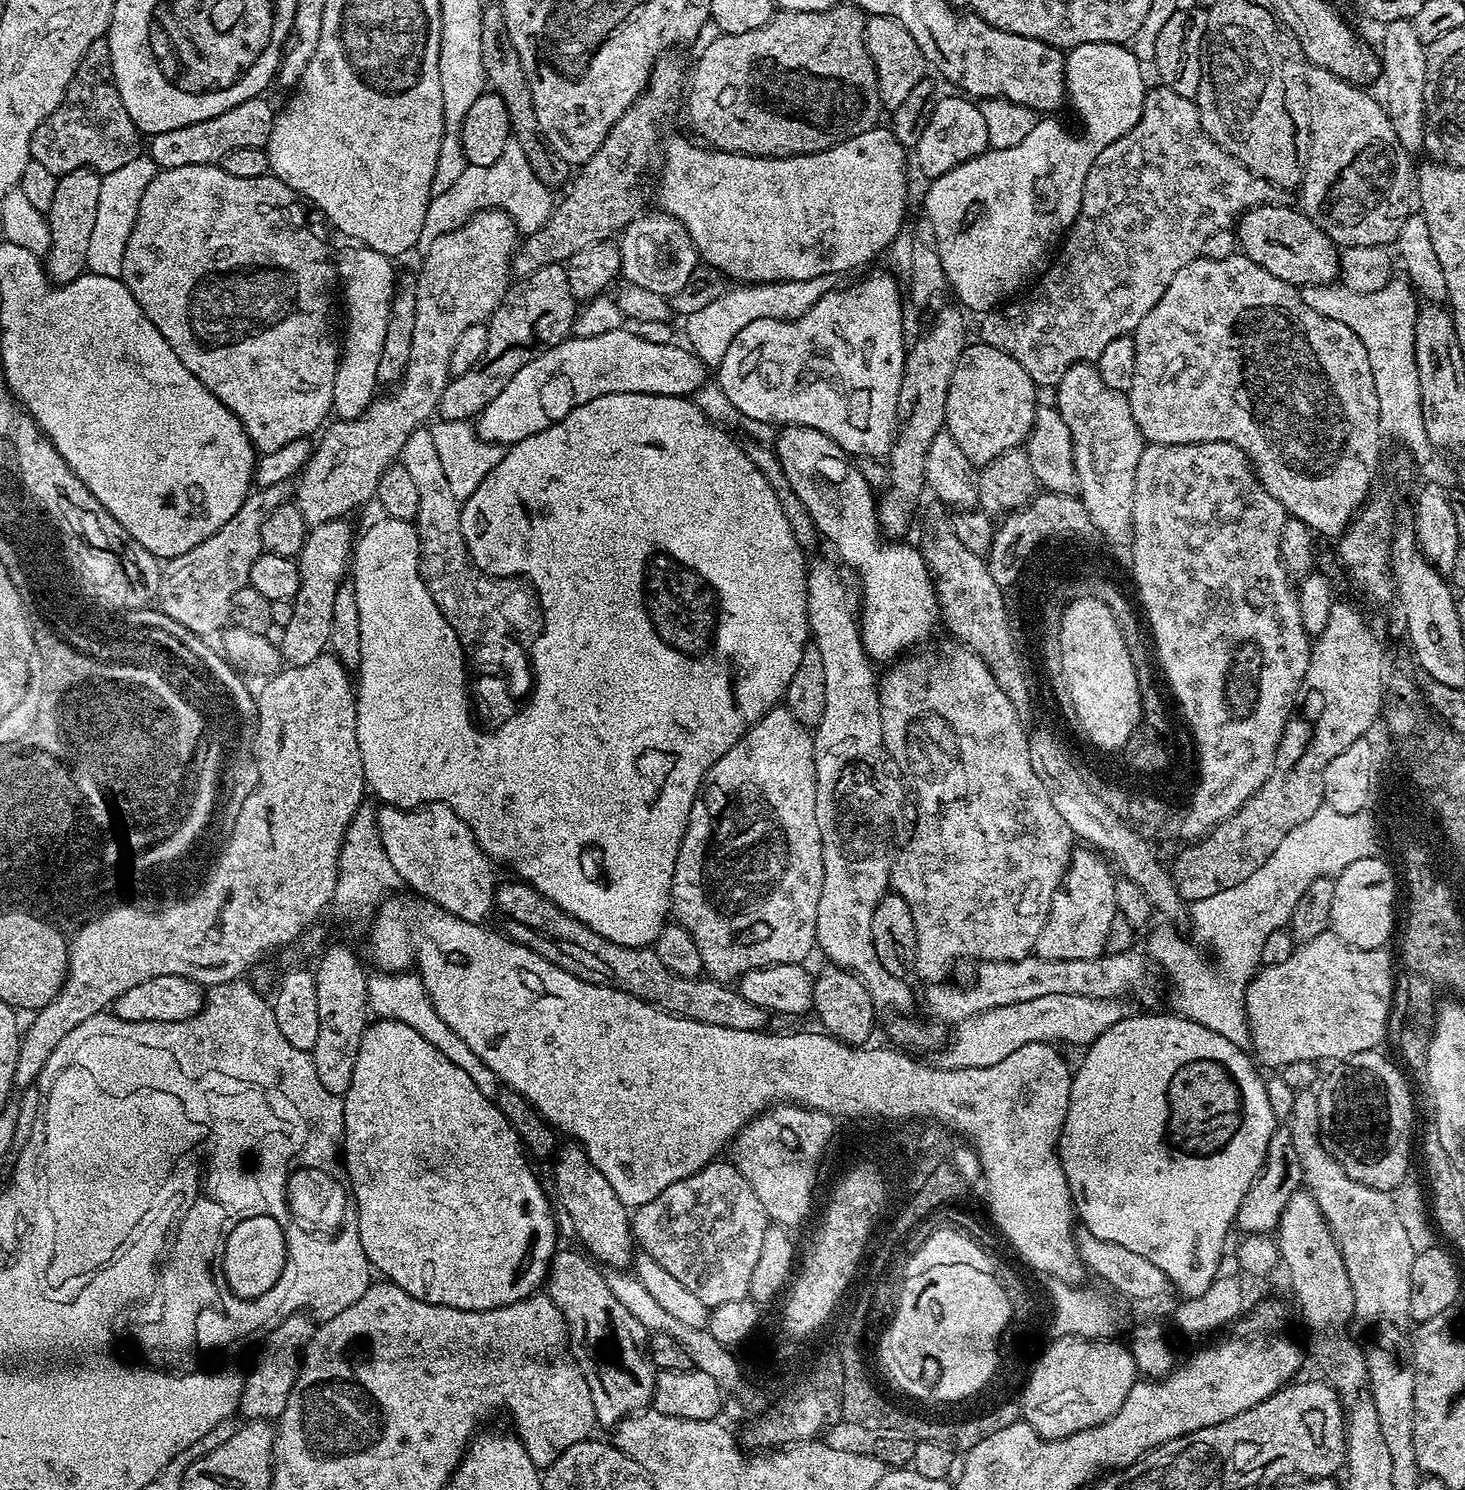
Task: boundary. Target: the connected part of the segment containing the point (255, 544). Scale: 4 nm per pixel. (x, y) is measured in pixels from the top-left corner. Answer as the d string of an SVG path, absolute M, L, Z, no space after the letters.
M287 483L270 484L263 490L249 491L226 526L210 534L210 538L198 542L194 550L186 550L186 554L163 561L160 585L154 599L159 610L198 637L208 638L216 631L217 635L229 623L230 598L234 598L234 590L248 584L250 566L260 557L260 526L264 516L281 507L287 496L289 499Z

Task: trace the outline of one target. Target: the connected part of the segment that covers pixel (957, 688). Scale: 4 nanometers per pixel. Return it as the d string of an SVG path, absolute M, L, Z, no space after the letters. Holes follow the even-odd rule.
M951 642L951 643L952 643L952 644L944 644L944 645L942 645L942 646L941 646L941 648L936 648L936 649L934 649L934 650L933 650L933 652L920 652L920 651L917 651L917 652L916 652L916 653L915 653L915 654L908 654L908 655L905 655L905 656L904 656L904 657L903 657L903 658L900 658L900 659L897 659L897 660L896 660L896 661L895 661L895 663L893 663L893 664L892 664L892 665L891 665L891 667L889 667L889 668L892 668L892 667L893 667L893 668L892 668L892 669L890 669L890 670L889 670L889 672L888 672L888 673L886 673L886 674L885 674L885 676L883 676L883 675L881 675L881 676L880 676L880 677L879 677L879 680L878 680L878 691L879 691L879 693L880 693L880 713L881 713L881 714L882 714L882 738L883 738L883 739L884 739L884 751L885 751L885 753L887 753L887 755L888 755L888 756L889 756L889 757L890 757L890 756L891 756L891 755L892 755L892 760L893 760L893 762L894 762L894 763L896 763L896 764L897 764L897 766L898 766L898 767L900 767L900 768L901 768L901 770L902 770L902 771L904 771L904 772L905 772L905 774L906 774L906 775L908 775L908 776L909 776L909 778L910 778L910 779L912 779L912 788L913 788L913 790L914 790L914 791L916 791L916 812L917 812L917 816L916 816L916 829L914 829L914 830L913 830L913 832L912 832L912 837L910 837L910 836L911 836L911 832L910 832L910 835L909 835L909 836L908 836L908 837L907 837L907 839L905 839L905 840L904 840L904 841L903 841L903 844L902 844L902 847L901 847L901 848L900 848L900 849L899 849L899 851L897 851L897 853L896 853L896 855L895 855L895 857L894 857L894 859L893 859L893 861L892 861L892 879L891 879L891 881L890 881L890 888L891 888L891 891L892 891L892 892L893 892L893 893L895 893L895 895L898 895L898 896L901 896L901 897L902 897L902 898L906 898L906 902L907 902L907 903L908 903L908 905L909 905L909 906L910 906L910 914L914 914L914 930L915 930L915 931L916 931L916 933L917 933L917 934L918 934L918 950L917 950L917 951L916 951L916 966L915 966L915 969L914 969L914 972L915 972L915 975L917 975L917 974L918 974L918 975L920 975L920 976L921 976L921 978L922 978L922 979L924 979L924 982L944 982L944 981L947 981L947 980L948 980L948 979L949 979L949 976L948 976L948 971L950 971L950 970L951 970L951 968L952 968L952 963L954 963L954 962L955 962L955 960L958 960L958 959L960 959L960 958L961 958L961 957L962 957L962 958L972 958L972 957L974 957L974 956L975 956L975 958L974 958L974 960L975 960L975 961L978 961L978 962L979 962L979 961L982 961L982 960L984 960L984 961L1018 961L1018 960L1021 960L1021 959L1022 959L1022 958L1024 958L1024 957L1026 957L1026 956L1028 956L1028 955L1029 955L1029 954L1030 954L1030 953L1031 953L1031 952L1032 952L1032 951L1033 951L1033 950L1034 950L1034 952L1035 952L1035 955L1037 955L1037 956L1041 956L1041 957L1042 957L1042 958L1050 958L1050 959L1051 959L1051 960L1077 960L1077 959L1078 959L1078 958L1094 958L1094 957L1095 957L1095 956L1102 956L1102 955L1105 955L1105 952L1106 952L1106 934L1110 934L1110 922L1114 922L1114 918L1115 918L1115 917L1116 917L1116 916L1117 916L1117 915L1118 915L1118 911L1117 911L1117 909L1116 909L1116 902L1115 902L1115 885L1116 885L1116 883L1117 883L1117 881L1118 881L1118 880L1117 880L1117 877L1116 877L1116 876L1114 876L1114 877L1112 877L1112 872L1111 872L1111 870L1110 870L1110 869L1108 869L1108 864L1109 864L1109 861L1108 861L1108 860L1107 860L1107 859L1105 859L1105 857L1104 857L1104 856L1103 856L1103 855L1101 855L1101 853L1100 853L1100 852L1099 852L1099 851L1096 851L1096 850L1084 850L1084 851L1088 851L1088 852L1076 852L1076 853L1074 853L1074 854L1073 854L1073 856L1072 856L1072 844L1073 844L1073 845L1074 845L1074 843L1075 843L1075 840L1076 840L1076 839L1075 839L1075 836L1074 836L1074 835L1073 835L1073 833L1072 833L1072 831L1071 831L1071 830L1070 830L1070 826L1068 826L1068 825L1067 825L1067 823L1066 823L1066 821L1065 821L1065 820L1064 820L1064 819L1063 819L1063 817L1060 817L1060 816L1059 816L1059 811L1058 811L1058 810L1057 810L1057 809L1055 809L1055 807L1054 807L1054 805L1052 805L1052 804L1051 804L1051 799L1050 799L1050 794L1048 794L1048 793L1047 793L1047 792L1046 792L1046 788L1045 788L1045 787L1044 787L1044 786L1043 786L1043 784L1042 784L1042 780L1041 780L1041 779L1040 779L1040 778L1038 778L1038 774L1036 774L1036 773L1035 773L1035 771L1034 771L1034 766L1032 766L1032 765L1031 765L1031 763L1030 763L1030 754L1029 754L1029 753L1028 753L1028 738L1029 738L1029 733L1028 733L1028 732L1027 732L1027 731L1025 731L1025 732L1024 732L1024 724L1023 724L1023 722L1022 722L1022 721L1020 721L1020 720L1023 720L1023 719L1022 719L1022 716L1021 716L1021 713L1019 713L1019 712L1017 712L1017 710L1016 710L1016 708L1015 708L1015 706L1014 706L1014 705L1012 705L1012 703L1011 703L1011 702L1010 702L1010 698L1006 698L1006 694L1002 694L1002 689L1001 689L1001 688L1000 688L1000 687L998 687L998 682L994 682L994 674L990 674L990 666L986 666L986 662L984 662L984 661L983 661L983 660L982 660L982 658L981 658L981 657L980 657L980 656L979 656L979 655L978 655L978 654L976 654L976 653L974 653L974 652L972 652L972 651L971 651L971 649L969 649L969 648L965 648L965 647L964 647L964 645L963 645L963 644L961 644L961 643L959 643L959 642ZM1063 876L1064 876L1064 888L1065 888L1065 890L1066 890L1066 891L1068 891L1068 892L1060 892L1060 893L1058 893L1058 894L1057 894L1057 896L1056 896L1056 901L1054 901L1054 902L1053 902L1053 904L1052 904L1052 900L1053 900L1053 898L1054 898L1054 896L1055 896L1055 894L1056 894L1056 890L1057 890L1057 889L1058 889L1058 888L1059 888L1059 886L1060 886L1060 882L1061 882L1061 880L1062 880L1062 878L1063 878Z

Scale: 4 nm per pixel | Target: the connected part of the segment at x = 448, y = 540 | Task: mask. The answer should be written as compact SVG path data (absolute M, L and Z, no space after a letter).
M427 427L415 428L406 438L398 457L398 463L406 466L415 489L418 490L418 510L414 527L418 541L418 571L432 595L438 610L448 620L453 630L460 624L460 592L467 588L479 589L482 573L468 558L468 548L464 544L464 535L460 529L461 501L450 494L446 486L446 476L442 474L442 462L438 459L438 450L434 450L434 438Z

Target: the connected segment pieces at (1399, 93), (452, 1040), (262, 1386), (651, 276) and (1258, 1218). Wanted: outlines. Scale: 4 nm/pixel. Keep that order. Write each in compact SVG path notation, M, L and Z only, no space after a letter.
M1411 19L1395 20L1383 29L1384 41L1378 44L1380 76L1370 86L1374 99L1386 110L1398 142L1409 154L1423 153L1423 132L1426 127L1426 45L1418 38Z
M412 970L377 971L375 975L368 976L368 1008L371 1015L381 1020L406 1022L406 1026L410 1026L410 1030L418 1030L418 1034L422 1034L422 1038L426 1038L426 1042L430 1042L430 1046L434 1046L434 1050L442 1050L442 1054L446 1054L446 1058L450 1058L450 1062L454 1062L454 1066L458 1066L458 1070L466 1070L470 1082L474 1082L474 1086L478 1086L478 1090L482 1090L482 1094L486 1094L488 1100L495 1101L496 1095L502 1091L502 1085L496 1079L494 1070L490 1070L470 1050L470 1046L466 1046L466 1042L462 1042L462 1038L458 1038L458 1034L454 1034L454 1030L450 1030L450 1026L446 1026L442 1022L442 1018L438 1018L419 975Z
M293 1312L290 1318L286 1318L282 1322L278 1322L278 1326L274 1326L274 1330L270 1330L263 1340L259 1341L258 1349L260 1353L256 1356L256 1361L252 1364L252 1369L247 1369L244 1378L244 1389L240 1395L240 1403L238 1405L239 1415L244 1415L245 1421L250 1420L266 1420L275 1421L282 1414L282 1410L286 1406L286 1398L290 1394L290 1390L296 1381L296 1374L300 1371L302 1363L302 1349L310 1342L314 1331L313 1317L304 1312Z
M656 210L653 216L648 215L641 214L631 220L619 237L622 276L629 284L637 284L646 290L654 290L654 294L670 297L692 283L697 275L696 247L676 217L663 210Z
M1286 1126L1277 1127L1277 1130L1274 1135L1270 1138L1270 1146L1268 1147L1268 1157L1264 1160L1264 1167L1260 1169L1260 1173L1256 1176L1256 1181L1252 1183L1250 1186L1250 1190L1246 1190L1246 1198L1242 1198L1242 1202L1238 1206L1238 1214L1236 1215L1234 1224L1238 1229L1241 1228L1241 1233L1251 1234L1254 1236L1262 1236L1265 1234L1272 1234L1277 1231L1280 1227L1280 1219L1282 1218L1282 1214L1286 1210L1286 1202L1290 1202L1290 1198L1294 1198L1294 1194L1298 1191L1301 1191L1302 1185L1304 1184L1304 1171L1302 1170L1302 1162L1298 1158L1298 1150L1294 1150L1294 1146L1292 1145L1292 1138L1290 1136L1290 1130Z

